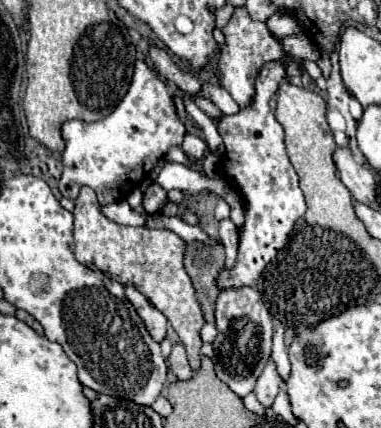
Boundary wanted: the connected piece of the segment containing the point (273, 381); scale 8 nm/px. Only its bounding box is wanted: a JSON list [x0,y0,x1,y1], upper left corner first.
[253,360,281,408]

